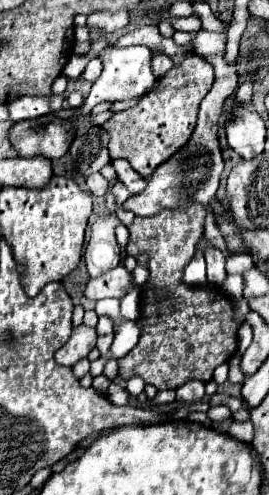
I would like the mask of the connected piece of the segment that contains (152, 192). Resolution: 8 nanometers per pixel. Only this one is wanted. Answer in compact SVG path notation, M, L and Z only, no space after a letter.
M223 55L207 57L207 61L215 67L215 83L207 93L207 97L201 101L197 125L191 139L175 155L171 155L171 159L167 159L153 171L145 191L131 195L123 203L125 211L133 211L135 215L147 217L159 213L161 209L179 209L183 207L183 203L191 203L191 201L197 201L203 207L207 207L213 201L223 171L223 159L221 159L221 149L217 139L217 129L219 129L217 123L219 123L219 115L223 113L225 99L237 89L237 69L235 65L227 65L223 61Z

